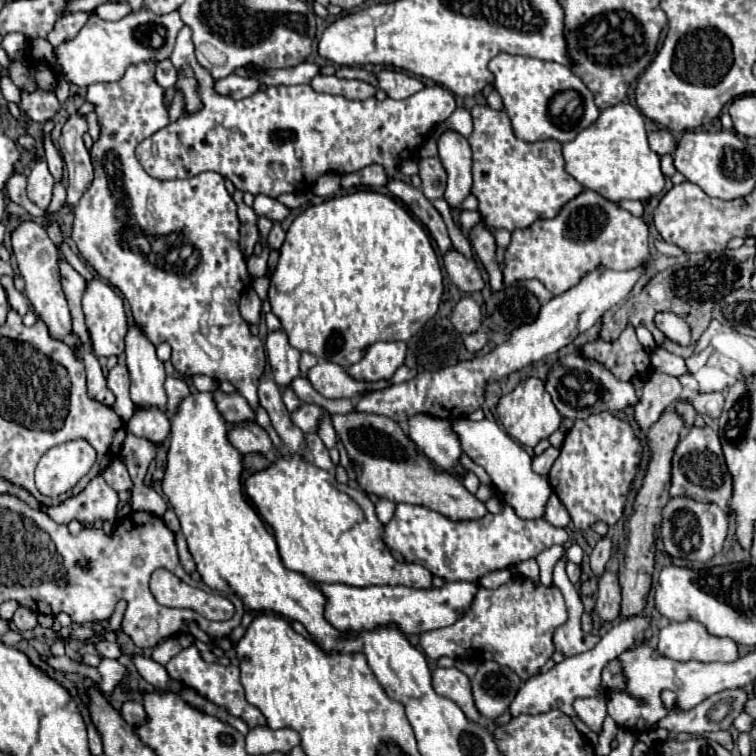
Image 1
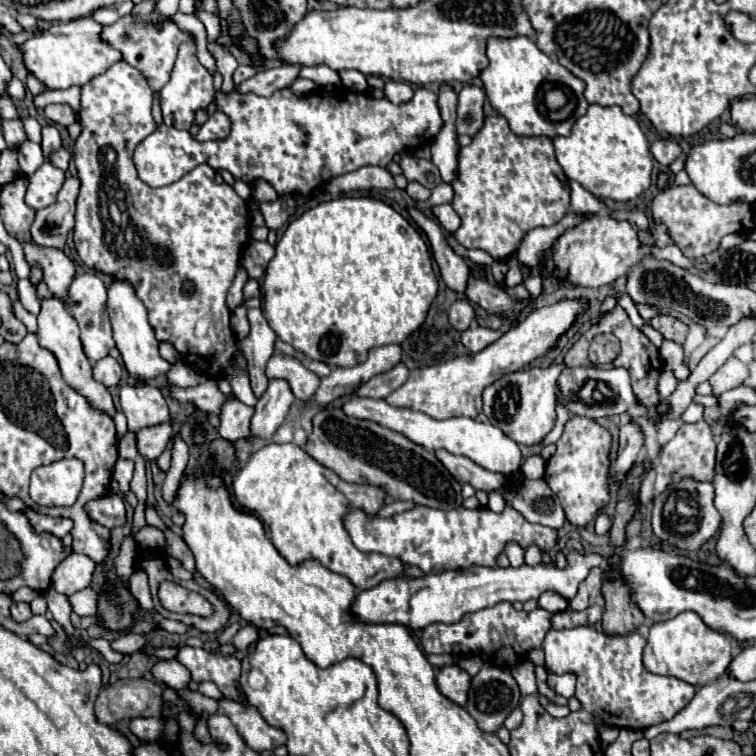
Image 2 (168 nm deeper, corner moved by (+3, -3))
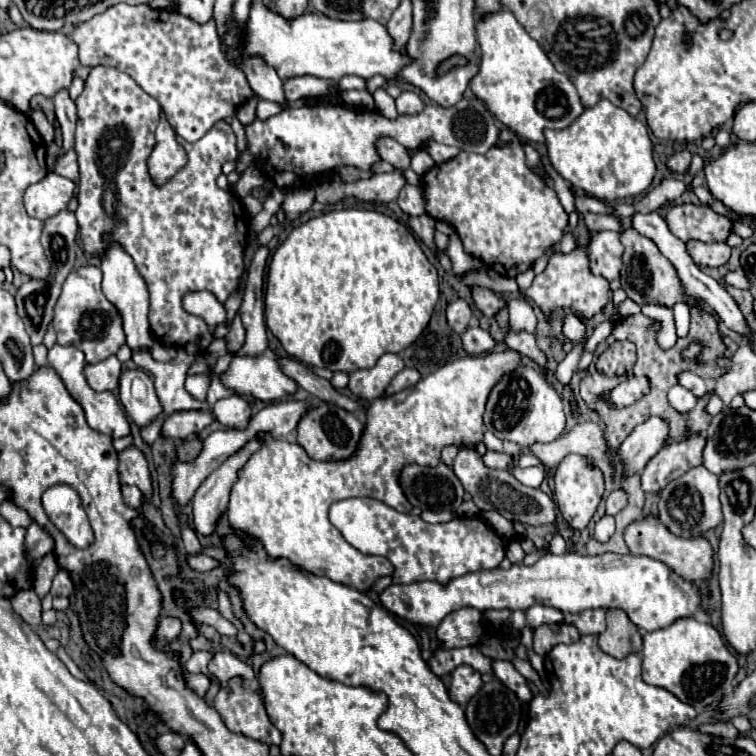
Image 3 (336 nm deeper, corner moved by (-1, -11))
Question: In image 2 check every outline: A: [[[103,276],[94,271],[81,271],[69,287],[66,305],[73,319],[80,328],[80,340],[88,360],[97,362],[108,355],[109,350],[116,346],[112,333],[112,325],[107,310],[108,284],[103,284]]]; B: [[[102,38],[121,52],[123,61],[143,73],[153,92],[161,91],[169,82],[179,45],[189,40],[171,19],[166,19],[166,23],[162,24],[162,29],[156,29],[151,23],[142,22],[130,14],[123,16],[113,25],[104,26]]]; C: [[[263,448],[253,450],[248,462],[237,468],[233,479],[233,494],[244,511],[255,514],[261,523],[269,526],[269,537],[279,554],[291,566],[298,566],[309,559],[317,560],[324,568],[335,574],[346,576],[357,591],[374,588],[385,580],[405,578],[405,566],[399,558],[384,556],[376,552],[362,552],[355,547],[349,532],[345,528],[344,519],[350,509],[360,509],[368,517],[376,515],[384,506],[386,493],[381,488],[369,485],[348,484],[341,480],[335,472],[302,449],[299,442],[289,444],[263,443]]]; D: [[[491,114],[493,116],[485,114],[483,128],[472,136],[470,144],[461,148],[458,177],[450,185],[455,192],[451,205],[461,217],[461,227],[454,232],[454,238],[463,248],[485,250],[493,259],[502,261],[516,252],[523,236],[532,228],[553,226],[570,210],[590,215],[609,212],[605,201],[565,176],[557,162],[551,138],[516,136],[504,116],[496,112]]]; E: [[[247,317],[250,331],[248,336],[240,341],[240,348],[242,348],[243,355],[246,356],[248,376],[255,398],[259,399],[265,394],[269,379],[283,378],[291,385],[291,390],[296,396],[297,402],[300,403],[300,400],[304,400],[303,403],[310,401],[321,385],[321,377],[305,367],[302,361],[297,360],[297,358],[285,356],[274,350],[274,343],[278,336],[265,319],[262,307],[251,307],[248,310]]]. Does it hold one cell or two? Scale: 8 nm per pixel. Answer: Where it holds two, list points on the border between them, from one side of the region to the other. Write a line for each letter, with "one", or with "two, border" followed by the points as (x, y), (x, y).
A: one
B: one
C: one
D: two, border (570, 181), (568, 185), (569, 207), (571, 209)
E: two, border (276, 352), (266, 362), (265, 375), (268, 379)

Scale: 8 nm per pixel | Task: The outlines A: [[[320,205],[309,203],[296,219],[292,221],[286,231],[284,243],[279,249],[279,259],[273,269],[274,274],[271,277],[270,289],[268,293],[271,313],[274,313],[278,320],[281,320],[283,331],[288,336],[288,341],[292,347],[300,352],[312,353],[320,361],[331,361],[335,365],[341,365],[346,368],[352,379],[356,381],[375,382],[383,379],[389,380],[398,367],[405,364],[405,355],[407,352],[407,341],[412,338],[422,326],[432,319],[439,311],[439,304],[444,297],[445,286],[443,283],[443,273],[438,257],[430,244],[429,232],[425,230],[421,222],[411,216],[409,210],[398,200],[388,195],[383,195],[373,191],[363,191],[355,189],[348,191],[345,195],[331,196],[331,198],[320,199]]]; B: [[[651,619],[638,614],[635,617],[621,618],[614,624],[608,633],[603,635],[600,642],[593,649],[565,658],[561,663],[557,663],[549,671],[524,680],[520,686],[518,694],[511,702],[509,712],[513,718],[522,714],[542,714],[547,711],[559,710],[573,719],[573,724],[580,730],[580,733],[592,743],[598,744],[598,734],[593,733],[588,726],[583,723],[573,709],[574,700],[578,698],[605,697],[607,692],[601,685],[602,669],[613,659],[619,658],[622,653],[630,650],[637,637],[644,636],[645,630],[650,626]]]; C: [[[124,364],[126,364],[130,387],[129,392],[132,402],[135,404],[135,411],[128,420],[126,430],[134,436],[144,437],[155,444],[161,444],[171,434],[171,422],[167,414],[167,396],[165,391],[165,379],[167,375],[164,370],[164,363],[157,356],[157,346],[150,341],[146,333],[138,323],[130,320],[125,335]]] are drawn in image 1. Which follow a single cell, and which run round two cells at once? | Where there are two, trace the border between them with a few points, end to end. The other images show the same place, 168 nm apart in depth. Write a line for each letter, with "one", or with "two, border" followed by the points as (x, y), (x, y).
A: two, border (406, 342), (401, 340), (378, 340), (356, 362), (346, 368)
B: one
C: two, border (135, 406), (137, 404), (151, 404), (164, 410)

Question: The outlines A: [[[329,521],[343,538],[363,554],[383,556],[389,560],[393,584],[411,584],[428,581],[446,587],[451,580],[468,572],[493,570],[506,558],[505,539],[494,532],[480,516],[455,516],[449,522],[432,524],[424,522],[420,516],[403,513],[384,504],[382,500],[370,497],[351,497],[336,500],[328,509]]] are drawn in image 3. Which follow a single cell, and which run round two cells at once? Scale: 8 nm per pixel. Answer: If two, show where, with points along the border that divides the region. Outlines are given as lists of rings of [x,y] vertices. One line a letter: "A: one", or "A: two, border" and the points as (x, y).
A: one

